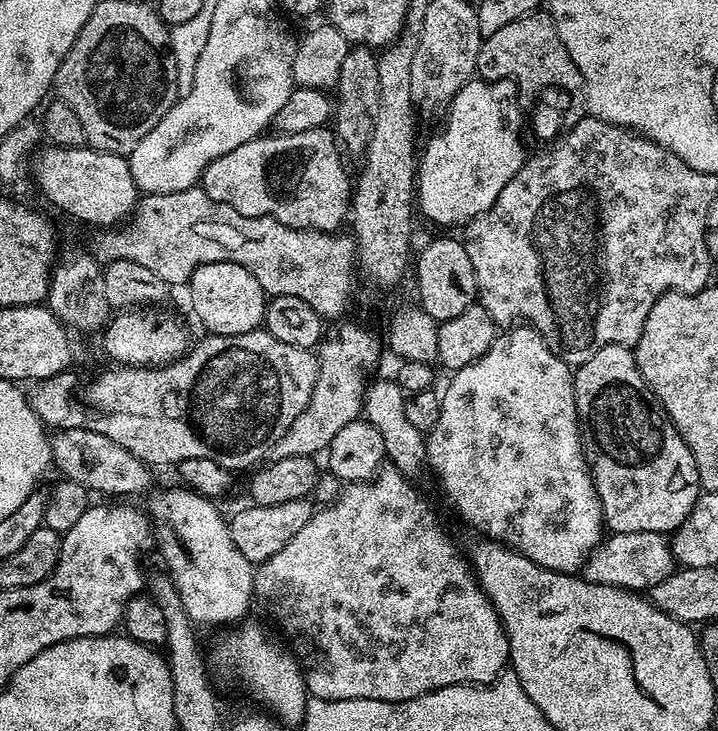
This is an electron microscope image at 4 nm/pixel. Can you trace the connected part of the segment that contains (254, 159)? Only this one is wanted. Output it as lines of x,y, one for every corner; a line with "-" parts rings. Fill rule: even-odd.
327,127
306,130
302,134
265,134
238,146
238,150
230,150
230,154
222,154
222,158
214,158
214,162
210,162
210,166
206,166
202,177
202,187
206,194
210,194
210,198
214,198
214,202
234,206
234,210
238,210
238,214
269,216
291,228
311,228
313,232
335,232
343,229
343,224
345,227
346,221
349,219
354,191
354,180
353,177
348,177
348,168
344,165
343,158
345,159
342,155
341,145

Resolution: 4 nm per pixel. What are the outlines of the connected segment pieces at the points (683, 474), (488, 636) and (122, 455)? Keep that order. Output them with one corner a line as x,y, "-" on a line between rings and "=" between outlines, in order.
623,344
602,346
594,358
575,369
572,385
580,430
584,442
584,456
592,469
592,481
604,511
604,522
609,533
652,531
671,534
686,522
694,502
702,491
694,454
670,423
650,386
636,369
636,357
631,347
=
391,466
376,473
371,482
352,482
341,491
333,504
313,511
310,522
261,564
255,565
252,574
252,590
258,604
261,604
276,619
281,628
283,639
290,645
293,656
300,661
304,673
304,684
309,693
318,700
385,700
386,702
402,702
413,700
424,692
437,692
440,688
449,688
455,684
471,684
487,686
493,684
505,671
509,663
508,635
504,632
504,624
500,615
489,602
488,595
480,589
476,574
463,551
456,549
456,544
440,529
432,508
411,488
403,472
=
62,428
51,433
50,443
52,446
51,467
57,468
63,479
78,482
93,493
101,492
104,496
120,496
116,498
132,498
128,496
136,496
144,491
147,493
153,487
151,486
153,469
149,464
134,458
134,454
118,446
118,442
110,442
110,438
105,438
103,434
94,434
94,430

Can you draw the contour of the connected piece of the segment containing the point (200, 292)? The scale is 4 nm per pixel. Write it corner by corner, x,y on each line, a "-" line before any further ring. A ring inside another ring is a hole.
210,262
198,266
186,291
192,295
192,312
200,319
205,333
213,336
233,336
257,331
264,322
266,294
258,286
258,278
234,262

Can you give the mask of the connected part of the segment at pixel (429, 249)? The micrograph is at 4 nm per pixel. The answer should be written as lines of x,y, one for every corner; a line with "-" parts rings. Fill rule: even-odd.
440,236
437,240
430,241
418,256
419,252
414,260
414,272
416,268
419,308
437,322
458,318
458,314
469,308
478,296
474,266
470,266
470,254
466,254
463,243
459,239
451,240
448,236

